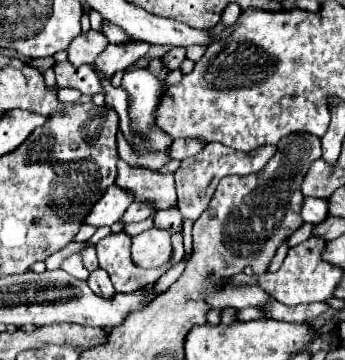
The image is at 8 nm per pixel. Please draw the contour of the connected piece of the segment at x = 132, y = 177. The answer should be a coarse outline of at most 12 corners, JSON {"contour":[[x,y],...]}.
{"contour":[[119,160],[115,184],[155,210],[177,206],[173,174]]}

